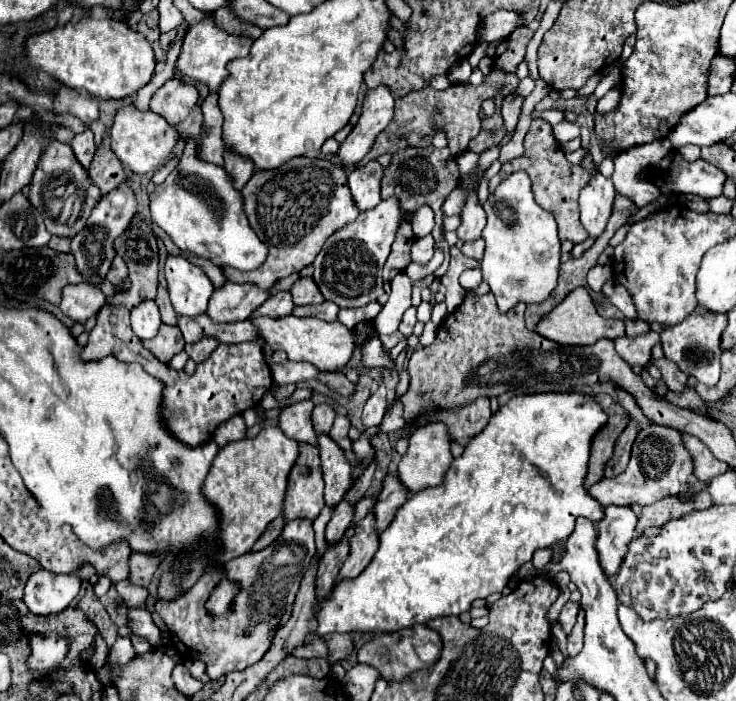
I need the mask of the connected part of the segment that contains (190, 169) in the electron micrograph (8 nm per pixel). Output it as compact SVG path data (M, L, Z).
M186 138L186 148L178 166L162 184L156 184L150 194L150 216L180 250L208 258L216 266L256 270L266 260L268 248L250 228L240 192L234 190L224 168L196 158L196 140Z

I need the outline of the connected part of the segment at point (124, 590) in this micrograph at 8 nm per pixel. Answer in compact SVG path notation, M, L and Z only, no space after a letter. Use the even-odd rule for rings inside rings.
M129 580L118 582L118 584L115 585L119 596L128 607L139 608L140 606L144 606L146 608L146 600L149 594L148 590L126 581Z

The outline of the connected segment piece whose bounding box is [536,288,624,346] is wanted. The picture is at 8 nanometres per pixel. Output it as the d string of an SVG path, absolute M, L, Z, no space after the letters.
M576 288L576 292L568 294L564 302L558 304L556 310L548 312L548 316L544 316L544 320L540 320L540 324L536 326L536 334L562 344L562 346L588 346L594 344L596 340L608 338L608 340L616 340L620 336L624 336L624 322L616 320L616 318L602 318L596 314L596 306L590 298L590 294L586 292L586 288Z

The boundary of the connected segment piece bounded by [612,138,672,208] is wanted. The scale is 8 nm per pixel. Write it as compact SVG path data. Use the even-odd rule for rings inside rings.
M668 138L654 140L650 144L634 146L626 152L620 152L614 158L614 174L612 182L618 194L628 196L638 208L654 202L660 196L660 190L656 190L654 184L648 180L642 180L642 172L646 166L652 166L654 162L660 162L666 154L670 154L672 144Z

